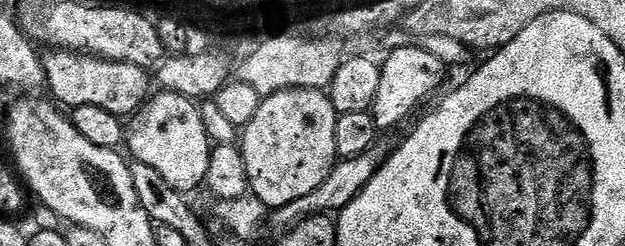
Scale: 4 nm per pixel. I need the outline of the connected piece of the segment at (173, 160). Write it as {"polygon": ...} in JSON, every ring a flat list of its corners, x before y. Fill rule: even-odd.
{"polygon":[[160,91,132,115,130,122,126,129,125,144,129,146,134,161,155,168,167,184,184,194,191,193,191,190,204,183,212,145,200,107,194,99,171,91]]}

